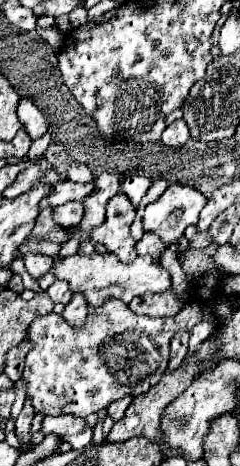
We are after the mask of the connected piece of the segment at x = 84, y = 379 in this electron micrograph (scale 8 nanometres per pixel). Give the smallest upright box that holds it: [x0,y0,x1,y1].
[20,298,202,418]

